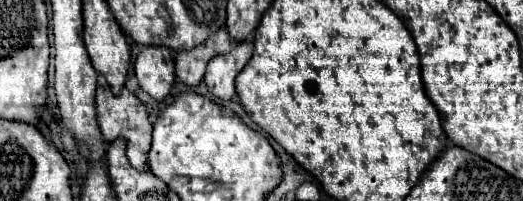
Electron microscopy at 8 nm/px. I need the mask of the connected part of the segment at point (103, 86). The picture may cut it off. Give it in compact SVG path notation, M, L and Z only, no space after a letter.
M98 75L98 89L96 89L96 109L98 109L98 123L104 135L106 143L112 143L114 139L124 139L126 141L126 155L130 159L130 163L134 165L134 169L144 171L148 169L146 163L146 155L150 149L150 141L152 141L152 125L148 121L148 113L144 103L138 101L136 95L132 95L128 89L122 89L120 95L112 95L106 79L102 75Z

